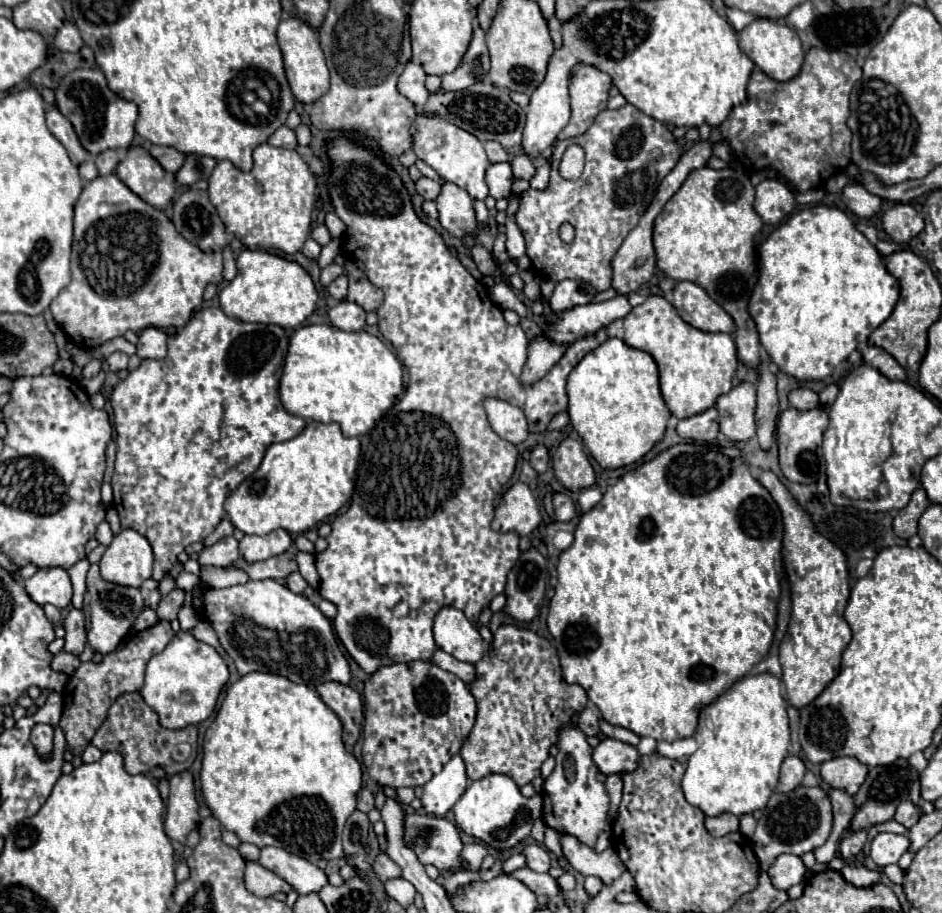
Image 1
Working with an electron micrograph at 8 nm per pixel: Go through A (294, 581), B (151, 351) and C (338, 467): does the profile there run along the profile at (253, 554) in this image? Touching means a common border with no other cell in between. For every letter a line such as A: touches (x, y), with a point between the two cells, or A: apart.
A: apart
B: apart
C: touches (271, 532)

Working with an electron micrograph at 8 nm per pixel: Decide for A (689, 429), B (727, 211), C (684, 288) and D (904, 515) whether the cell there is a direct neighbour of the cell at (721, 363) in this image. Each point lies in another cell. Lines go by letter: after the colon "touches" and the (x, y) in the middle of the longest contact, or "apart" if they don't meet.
A: touches (698, 413)
B: touches (736, 347)
C: touches (695, 326)
D: apart

